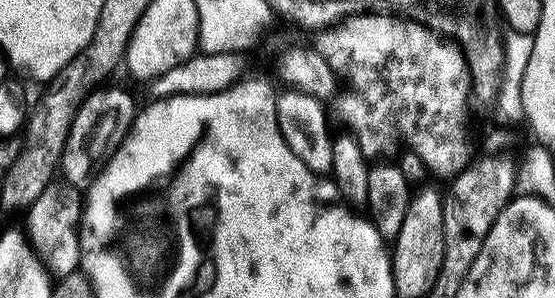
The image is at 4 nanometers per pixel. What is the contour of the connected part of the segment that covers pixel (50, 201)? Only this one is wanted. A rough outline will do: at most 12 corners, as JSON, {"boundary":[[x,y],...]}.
{"boundary":[[53,182],[26,235],[53,277],[80,268],[82,192]]}

